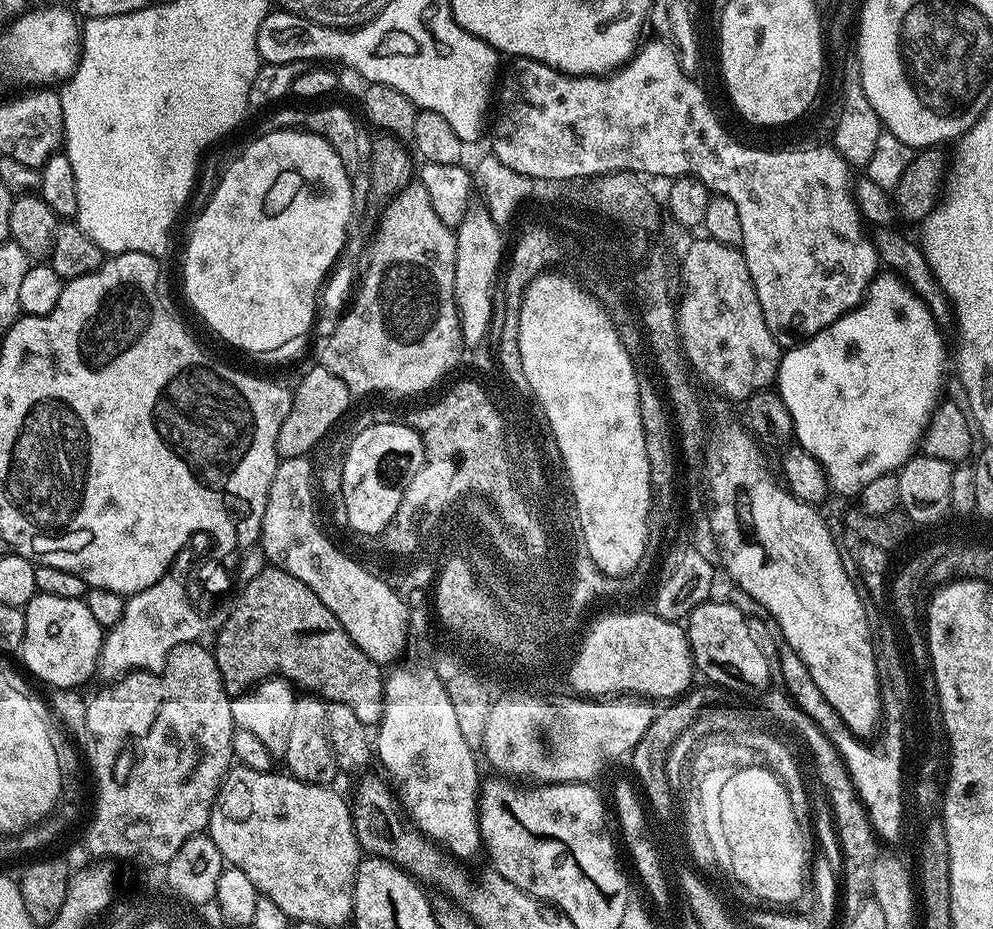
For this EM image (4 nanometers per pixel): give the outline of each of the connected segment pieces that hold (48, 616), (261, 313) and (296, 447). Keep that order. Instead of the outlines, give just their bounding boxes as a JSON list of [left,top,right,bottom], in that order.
[[19,594,105,689],[184,130,354,348],[276,366,350,458]]

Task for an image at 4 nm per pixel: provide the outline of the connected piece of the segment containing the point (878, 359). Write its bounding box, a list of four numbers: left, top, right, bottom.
[774,274,944,497]

